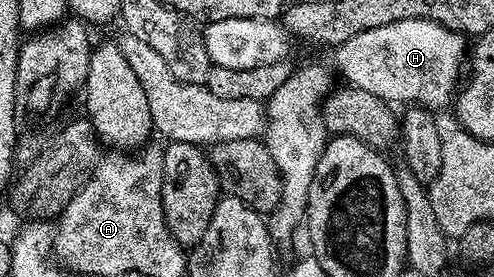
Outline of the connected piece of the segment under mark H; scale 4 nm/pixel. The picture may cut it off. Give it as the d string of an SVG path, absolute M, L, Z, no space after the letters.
M426 18L395 20L395 24L383 24L383 28L371 28L367 32L359 32L359 36L351 36L351 40L335 47L332 54L335 70L337 65L336 73L341 73L348 85L363 88L363 92L371 92L371 96L379 96L390 104L405 102L437 112L440 106L448 107L454 101L467 62L467 38L456 30L449 30L443 24Z

